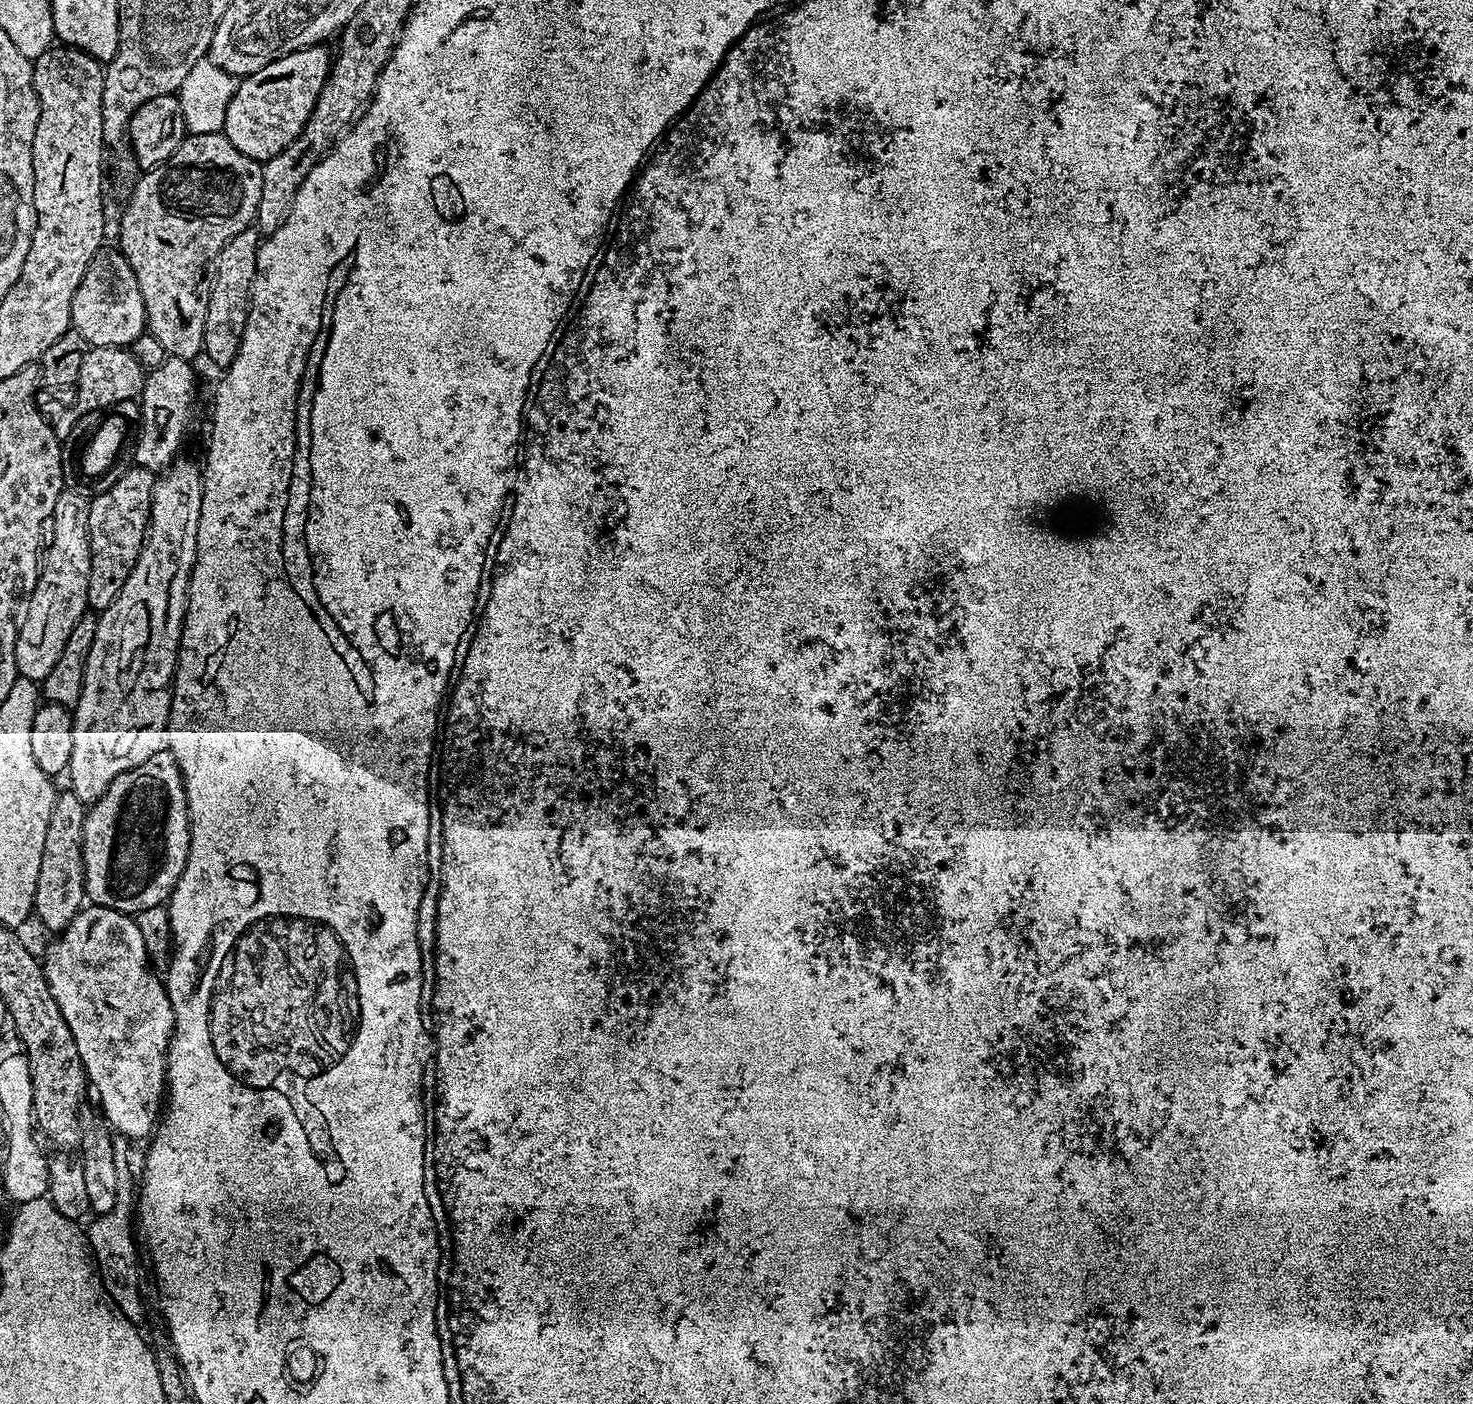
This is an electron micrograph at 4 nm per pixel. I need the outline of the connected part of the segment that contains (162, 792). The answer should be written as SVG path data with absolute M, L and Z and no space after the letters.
M156 752L142 766L110 782L106 794L88 808L82 826L84 895L97 908L135 914L164 904L190 854L190 818L184 779L174 754Z

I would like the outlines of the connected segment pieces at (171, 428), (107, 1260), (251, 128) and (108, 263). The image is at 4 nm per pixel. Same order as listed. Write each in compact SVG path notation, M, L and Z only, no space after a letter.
M168 356L162 366L151 369L144 377L144 391L138 397L140 404L140 437L134 440L134 460L153 474L169 468L181 455L188 427L192 424L192 395L196 392L196 372L193 365L182 358Z
M113 1135L112 1145L114 1146L114 1170L117 1174L117 1198L114 1200L114 1207L106 1214L95 1215L89 1225L87 1223L85 1236L88 1245L91 1246L93 1260L102 1278L102 1284L111 1301L118 1306L128 1321L135 1325L141 1325L144 1318L144 1302L140 1292L140 1272L138 1270L138 1244L134 1231L134 1213L136 1205L136 1174L132 1172L132 1166L128 1162L130 1141L127 1136Z
M324 46L303 48L243 77L230 98L230 106L226 106L222 129L234 150L242 150L242 154L261 162L282 154L282 150L302 134L332 69L332 57L333 53L329 49L327 52Z
M118 250L106 252L92 259L78 290L74 290L71 327L93 348L123 348L145 332L146 310L130 262Z

